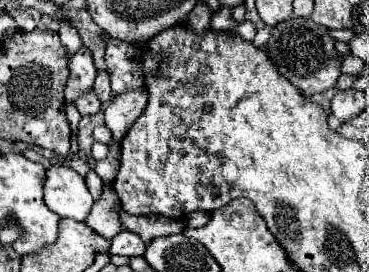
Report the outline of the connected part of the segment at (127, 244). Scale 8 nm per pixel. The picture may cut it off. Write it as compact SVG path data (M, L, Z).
M123 230L121 234L117 234L113 240L111 240L111 248L109 248L111 254L119 254L119 256L143 256L145 252L145 242L129 232L129 230Z

